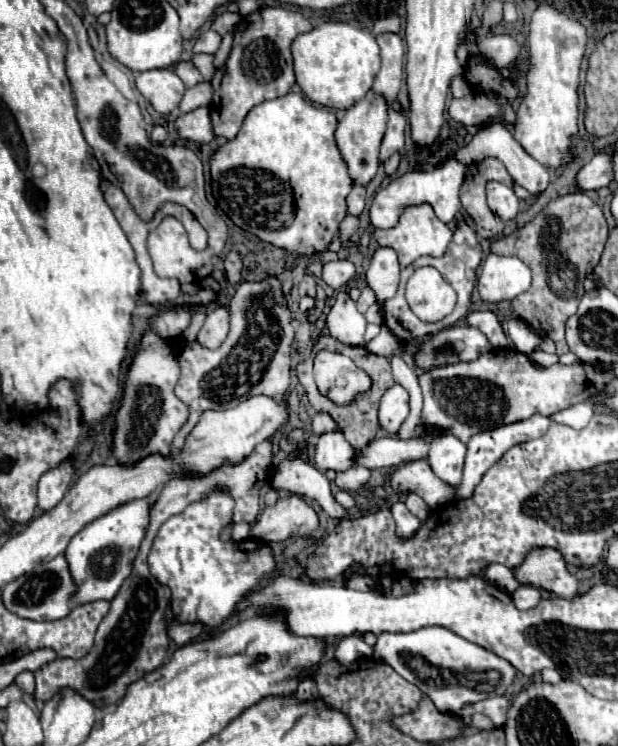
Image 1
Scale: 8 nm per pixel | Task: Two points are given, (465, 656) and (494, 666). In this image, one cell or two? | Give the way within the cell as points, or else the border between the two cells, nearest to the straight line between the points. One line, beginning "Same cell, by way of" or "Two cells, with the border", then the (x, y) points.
Same cell, by way of (480, 660)

